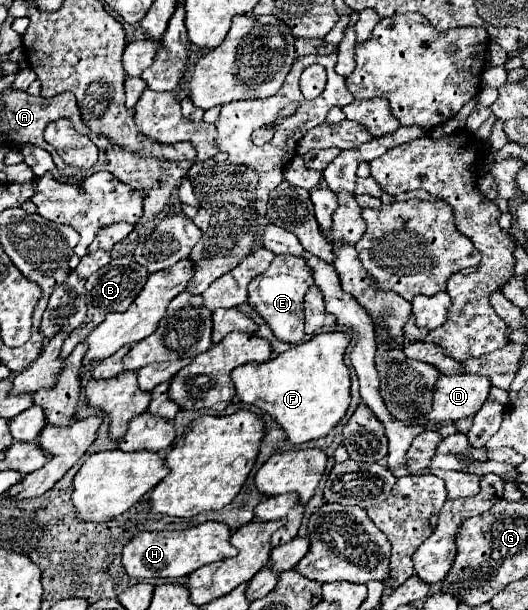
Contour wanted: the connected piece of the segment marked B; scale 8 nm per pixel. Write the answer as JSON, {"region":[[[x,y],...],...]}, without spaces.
{"region":[[[115,258],[109,262],[109,266],[103,266],[93,276],[89,276],[87,284],[85,284],[85,288],[87,288],[87,318],[77,330],[73,330],[69,334],[69,338],[65,340],[65,346],[61,350],[61,356],[67,358],[73,352],[73,348],[79,342],[83,342],[105,320],[105,316],[109,312],[125,312],[131,306],[131,302],[139,296],[139,292],[143,290],[147,278],[149,278],[147,268],[137,264],[135,260],[127,260],[127,258]]]}

